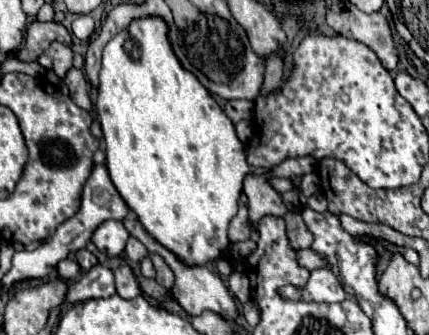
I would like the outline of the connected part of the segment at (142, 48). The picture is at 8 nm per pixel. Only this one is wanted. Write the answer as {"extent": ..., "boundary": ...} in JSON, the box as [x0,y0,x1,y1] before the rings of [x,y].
{"extent":[97,18,269,266],"boundary":[[[161,18],[133,20],[127,30],[119,32],[105,46],[99,72],[97,116],[107,146],[109,176],[143,228],[185,266],[205,266],[231,252],[227,228],[239,208],[243,178],[245,174],[263,174],[269,169],[249,166],[245,146],[239,142],[233,122],[201,82],[183,70],[171,50],[167,24]]]}

